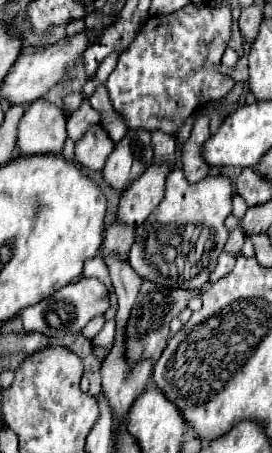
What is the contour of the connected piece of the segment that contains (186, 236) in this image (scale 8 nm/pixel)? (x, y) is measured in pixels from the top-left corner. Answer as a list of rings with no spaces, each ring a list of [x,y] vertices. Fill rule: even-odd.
[[[176,167],[166,177],[166,195],[158,209],[150,213],[150,217],[136,229],[136,239],[130,249],[130,265],[132,269],[148,281],[154,281],[162,287],[174,289],[200,289],[210,271],[216,267],[218,255],[224,251],[224,243],[228,237],[228,229],[224,229],[224,219],[232,211],[232,185],[228,177],[204,177],[198,183],[188,183],[182,169]]]

